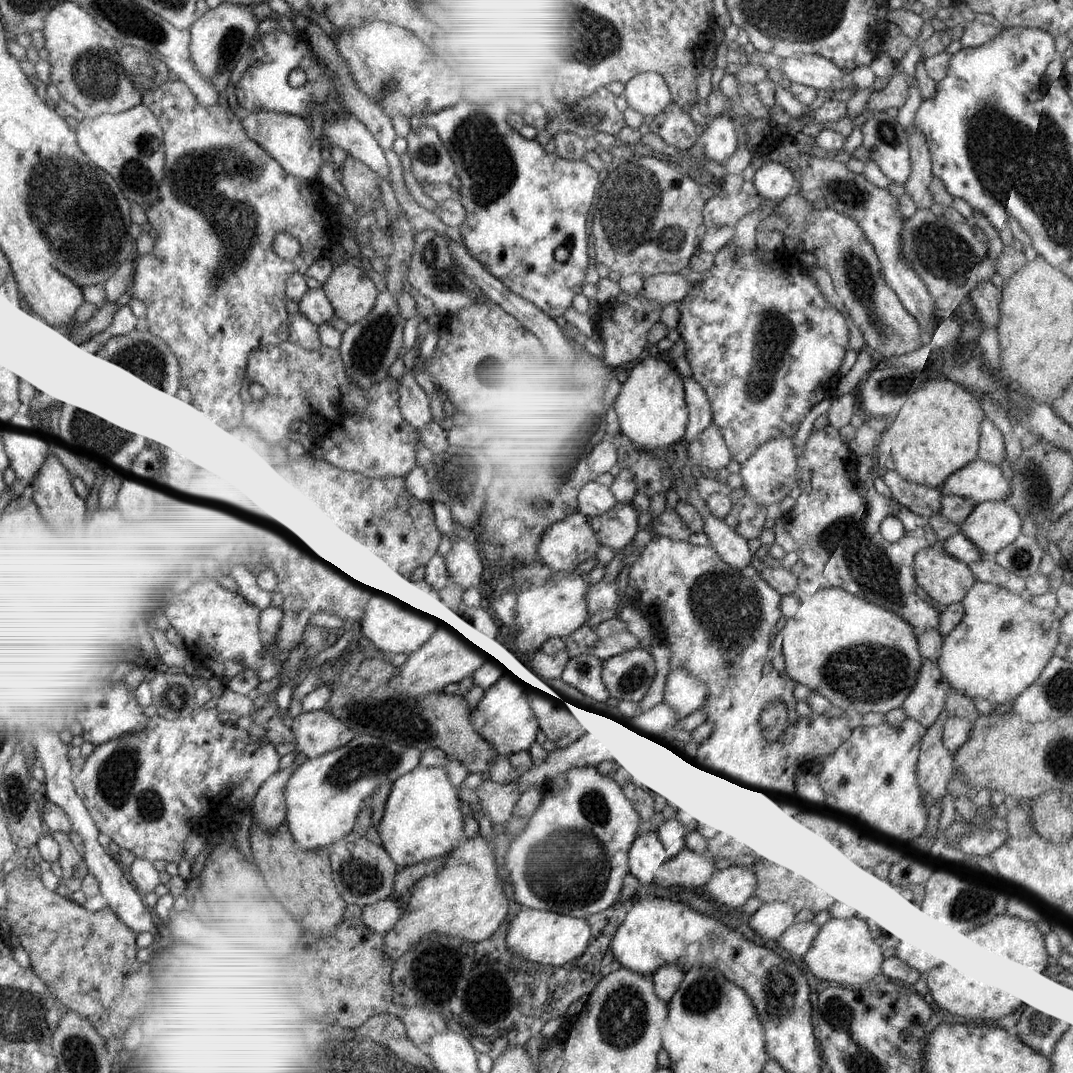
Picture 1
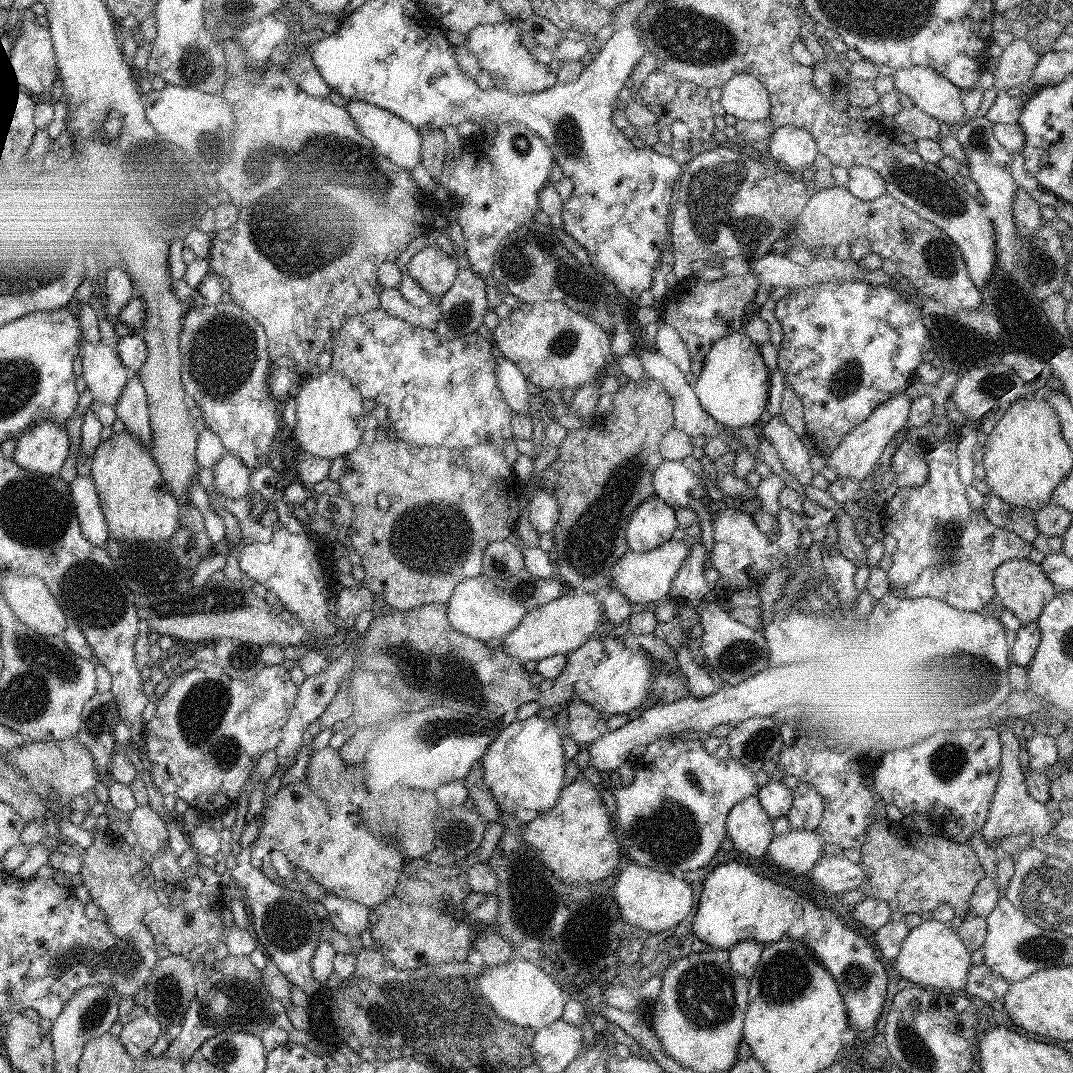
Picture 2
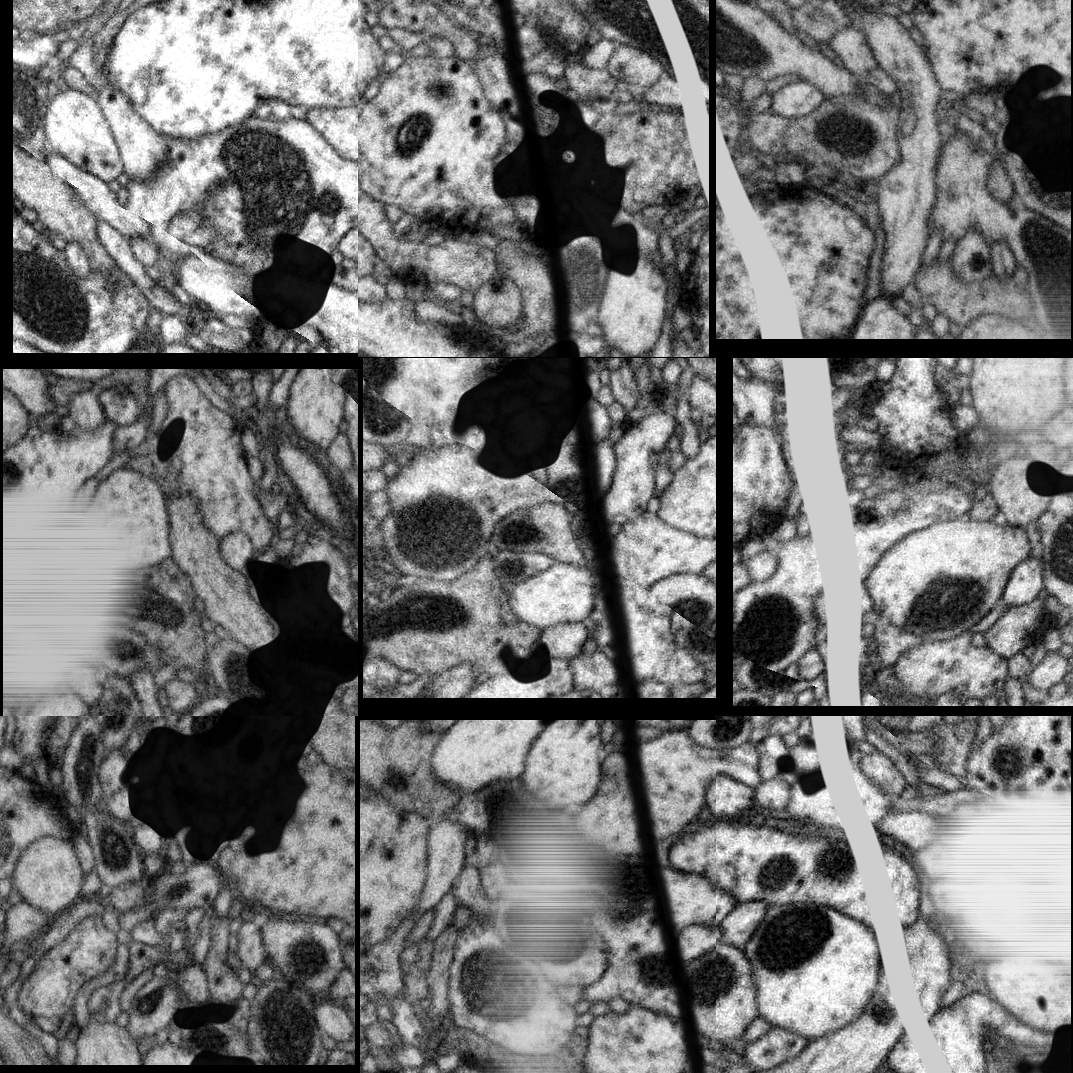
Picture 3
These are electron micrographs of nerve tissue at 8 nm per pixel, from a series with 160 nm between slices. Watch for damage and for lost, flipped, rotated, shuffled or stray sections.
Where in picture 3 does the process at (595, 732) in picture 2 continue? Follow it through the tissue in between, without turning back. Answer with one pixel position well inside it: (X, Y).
(597, 673)

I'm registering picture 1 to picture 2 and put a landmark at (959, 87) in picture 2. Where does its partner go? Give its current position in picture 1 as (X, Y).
(865, 82)

